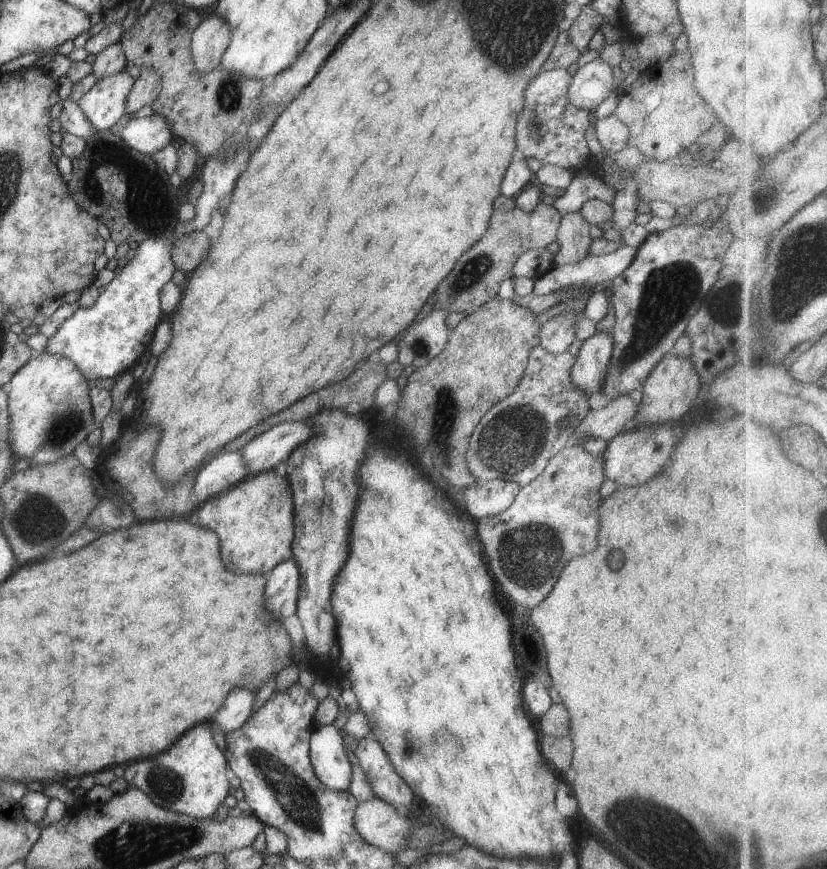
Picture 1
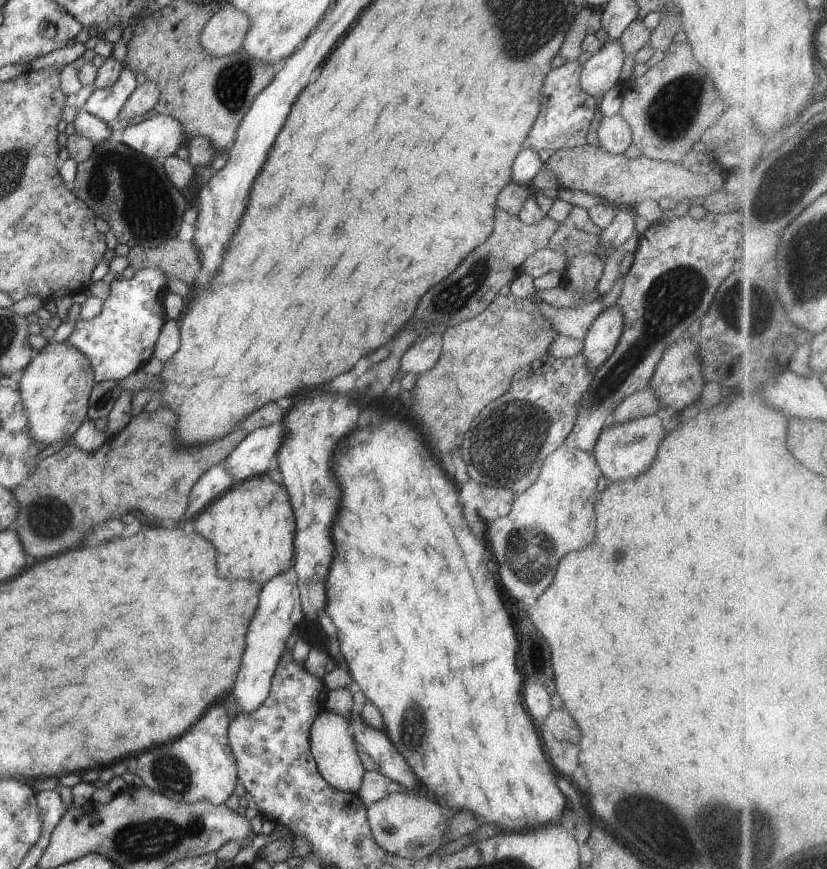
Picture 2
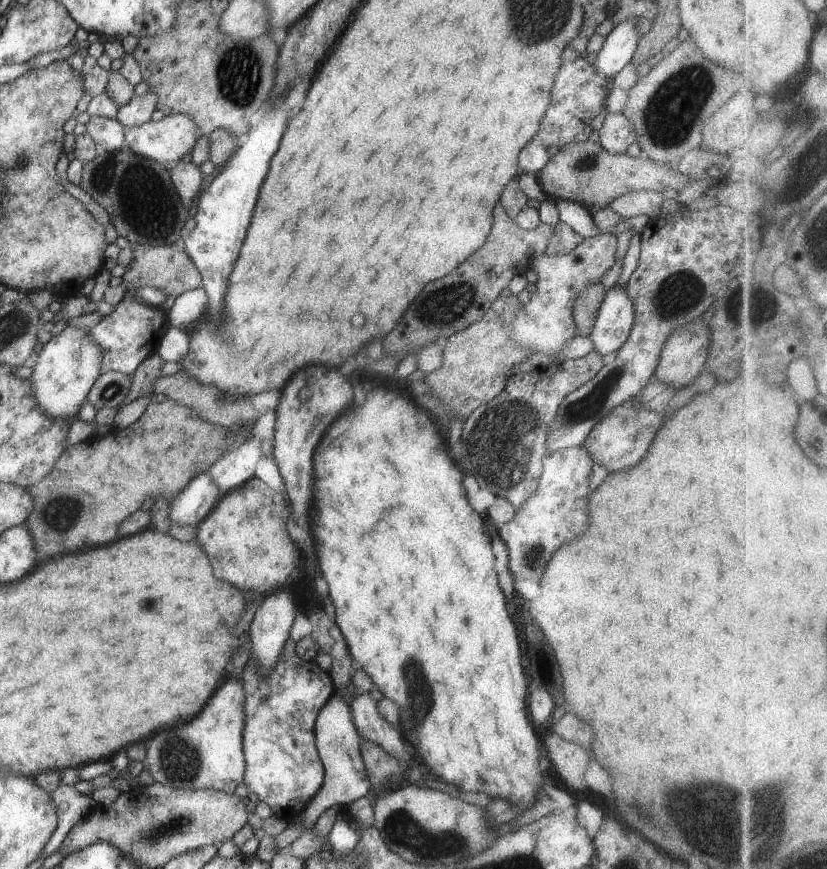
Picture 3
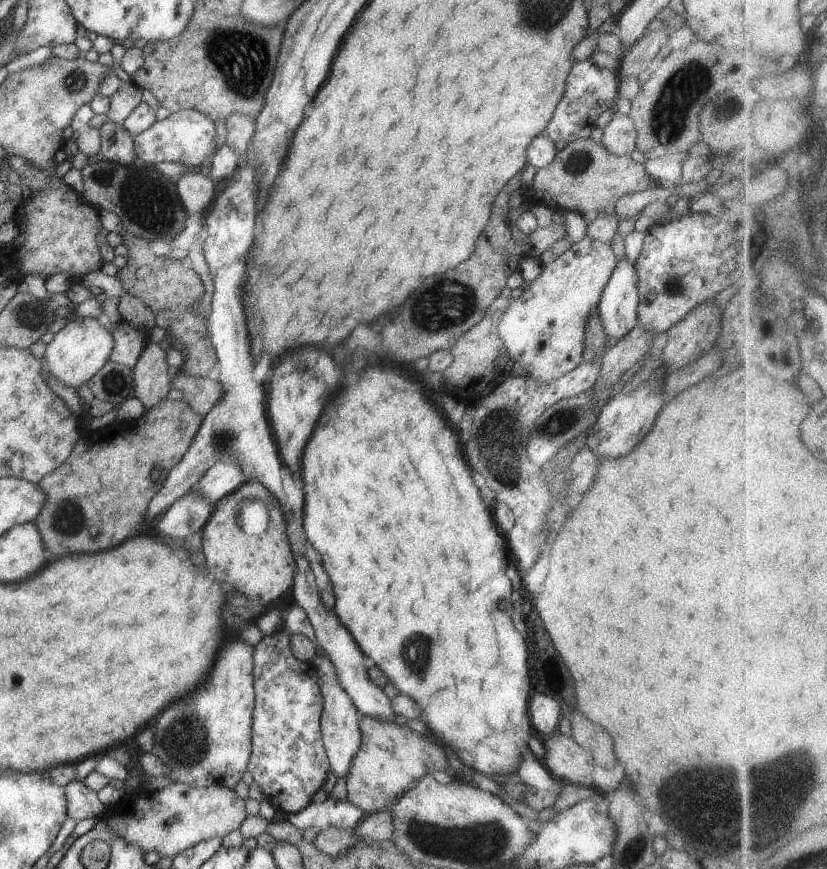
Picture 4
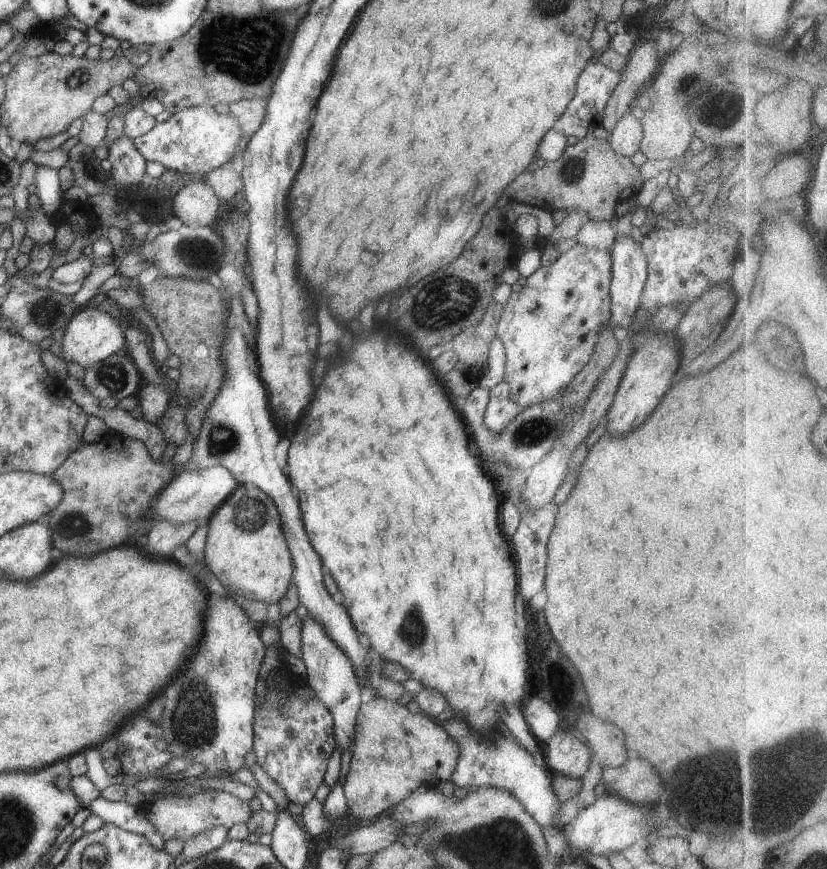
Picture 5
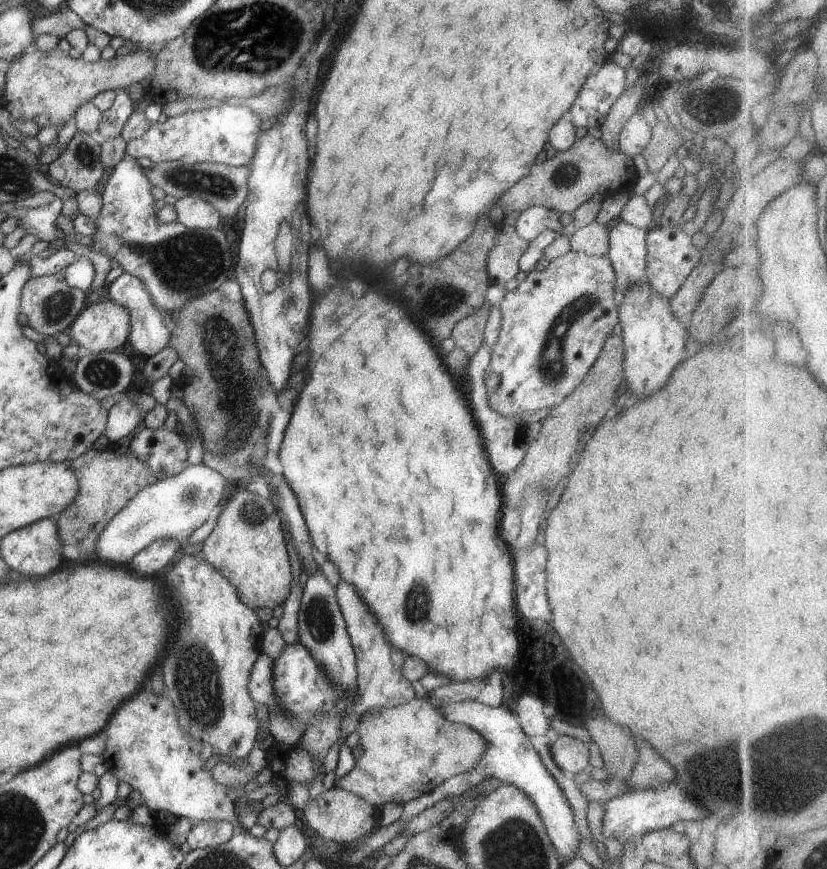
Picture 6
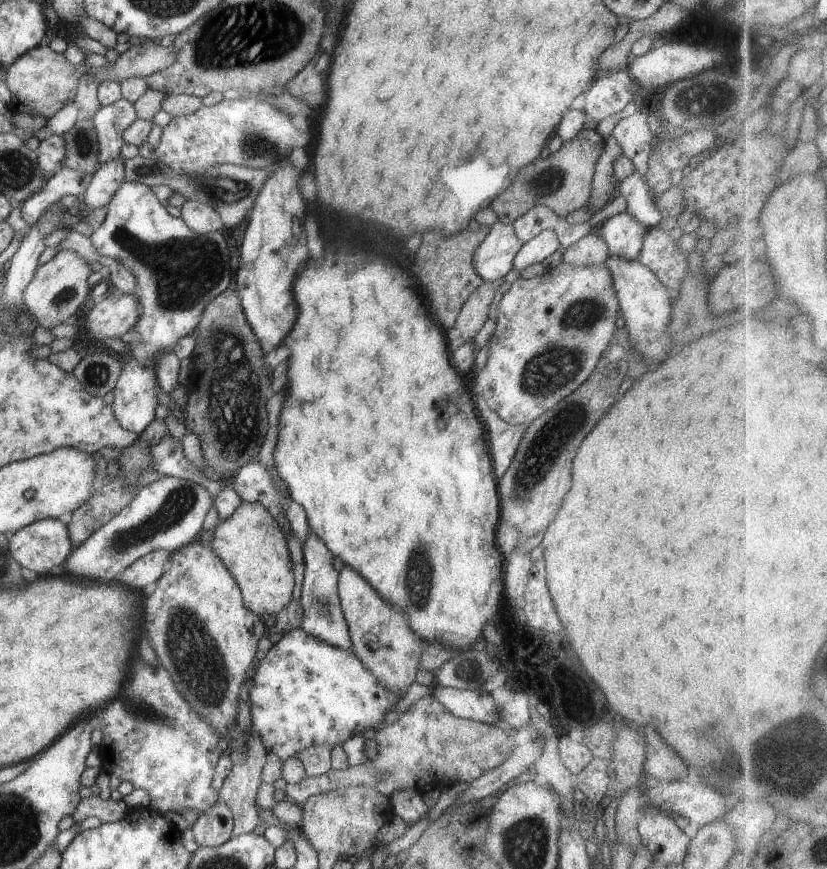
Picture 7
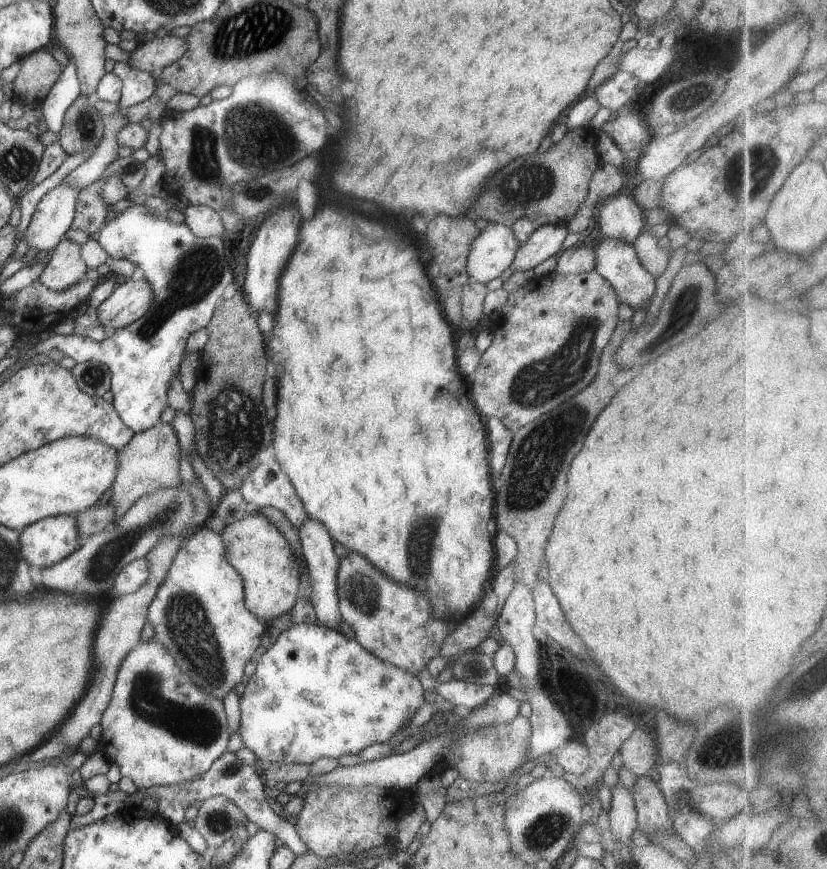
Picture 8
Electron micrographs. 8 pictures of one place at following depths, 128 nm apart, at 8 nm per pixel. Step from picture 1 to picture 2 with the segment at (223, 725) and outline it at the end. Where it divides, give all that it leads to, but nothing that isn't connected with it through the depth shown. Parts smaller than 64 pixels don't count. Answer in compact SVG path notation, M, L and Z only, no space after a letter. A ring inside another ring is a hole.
M286 571L272 576L261 588L259 604L254 620L250 622L248 634L246 634L246 650L242 656L242 668L236 678L236 688L233 688L236 711L238 714L250 714L256 708L262 706L262 702L270 695L274 672L282 659L285 645L290 635L296 630L295 625L290 620L290 614L296 608L296 598L294 598L294 584L289 582Z

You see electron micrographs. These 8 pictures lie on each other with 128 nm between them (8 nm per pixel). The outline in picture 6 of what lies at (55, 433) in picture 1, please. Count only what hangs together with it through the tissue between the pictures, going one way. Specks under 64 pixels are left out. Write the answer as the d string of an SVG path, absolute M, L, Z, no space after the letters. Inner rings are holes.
M114 299L87 303L66 333L83 353L100 354L129 343L130 313Z

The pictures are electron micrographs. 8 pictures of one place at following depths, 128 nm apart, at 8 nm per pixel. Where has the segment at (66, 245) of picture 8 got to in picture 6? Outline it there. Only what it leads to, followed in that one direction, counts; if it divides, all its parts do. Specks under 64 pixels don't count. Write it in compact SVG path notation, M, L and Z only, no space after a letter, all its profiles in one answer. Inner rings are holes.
M62 271L55 274L30 278L20 296L20 312L26 315L28 326L43 335L56 336L58 332L66 332L70 324L86 307L88 293L76 287L71 287Z

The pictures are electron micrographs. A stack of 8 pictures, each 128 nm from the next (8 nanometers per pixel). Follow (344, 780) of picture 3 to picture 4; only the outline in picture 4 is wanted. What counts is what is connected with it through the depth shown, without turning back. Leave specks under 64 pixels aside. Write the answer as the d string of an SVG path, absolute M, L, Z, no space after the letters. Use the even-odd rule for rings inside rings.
M314 654L311 664L314 664L316 672L318 672L318 684L322 690L323 710L320 716L320 728L322 731L322 744L328 756L330 770L336 778L347 778L352 766L352 760L358 750L360 750L362 732L359 728L360 718L362 718L358 708L354 706L352 698L346 694L344 688L336 676L336 668L334 664L328 660L328 655Z

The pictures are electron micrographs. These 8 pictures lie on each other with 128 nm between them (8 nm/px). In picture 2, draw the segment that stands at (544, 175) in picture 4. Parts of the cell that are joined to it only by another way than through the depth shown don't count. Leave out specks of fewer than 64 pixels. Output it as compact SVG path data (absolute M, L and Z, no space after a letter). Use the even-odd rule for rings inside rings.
M592 144L558 150L543 163L543 168L556 174L560 187L600 196L614 206L628 207L644 200L673 205L688 199L691 202L702 201L706 196L723 189L727 179L726 168L717 167L708 174L692 172L686 170L681 163L656 161L642 156L626 158L624 154L611 154Z

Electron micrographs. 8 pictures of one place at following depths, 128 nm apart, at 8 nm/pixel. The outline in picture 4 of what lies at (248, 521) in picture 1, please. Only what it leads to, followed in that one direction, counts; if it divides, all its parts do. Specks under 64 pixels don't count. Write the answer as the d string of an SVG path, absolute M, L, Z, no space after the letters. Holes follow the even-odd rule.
M253 480L244 482L235 492L213 506L209 520L200 532L200 553L206 558L204 562L210 577L220 580L220 583L232 584L246 598L260 600L262 605L269 606L293 587L293 578L298 572L286 533L284 510L268 488ZM253 501L262 502L270 515L268 528L259 536L246 534L237 523L240 510Z

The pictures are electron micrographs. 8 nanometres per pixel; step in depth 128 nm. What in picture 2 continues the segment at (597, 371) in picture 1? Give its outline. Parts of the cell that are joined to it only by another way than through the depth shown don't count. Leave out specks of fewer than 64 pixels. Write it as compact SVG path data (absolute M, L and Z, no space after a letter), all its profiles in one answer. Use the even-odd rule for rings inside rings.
M618 304L608 306L591 326L583 339L582 354L590 370L598 370L614 352L624 328L622 308Z

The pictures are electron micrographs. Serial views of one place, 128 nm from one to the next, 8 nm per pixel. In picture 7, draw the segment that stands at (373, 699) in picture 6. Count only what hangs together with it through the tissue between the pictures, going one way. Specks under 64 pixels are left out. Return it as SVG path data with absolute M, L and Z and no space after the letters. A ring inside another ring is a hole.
M345 565L340 570L337 591L349 628L352 650L379 681L389 689L398 691L403 698L408 692L408 687L415 682L420 655L430 642L415 635L406 612L400 607L395 607L391 602L386 602L351 566Z

